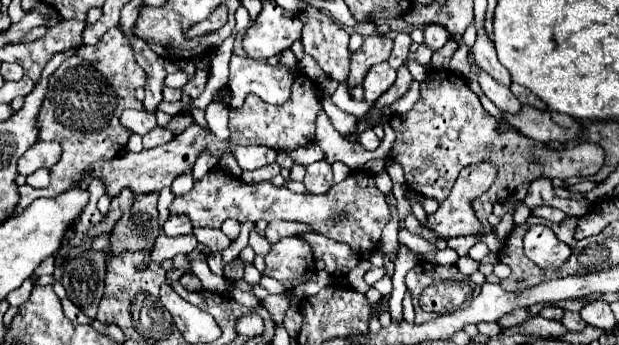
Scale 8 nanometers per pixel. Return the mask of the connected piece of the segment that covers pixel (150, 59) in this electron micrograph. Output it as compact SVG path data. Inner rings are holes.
M130 38L130 44L136 54L136 62L144 68L146 72L146 98L144 98L144 110L146 112L156 112L156 106L162 102L162 88L164 88L164 58L154 54L146 42L140 38Z

